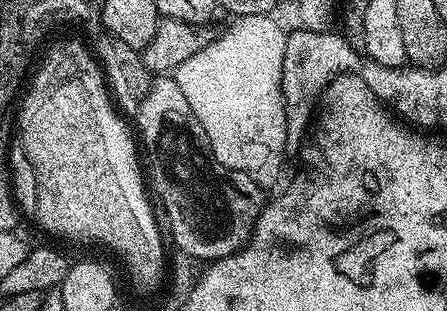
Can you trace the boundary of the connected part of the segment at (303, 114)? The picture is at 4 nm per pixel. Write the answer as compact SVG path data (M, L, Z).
M297 27L296 30L288 33L286 55L282 55L282 95L284 96L289 146L299 146L305 138L304 127L307 123L309 126L310 123L308 101L315 102L324 92L324 86L333 77L357 68L355 66L357 46L353 45L347 36L340 34L339 37L338 34L332 32Z

